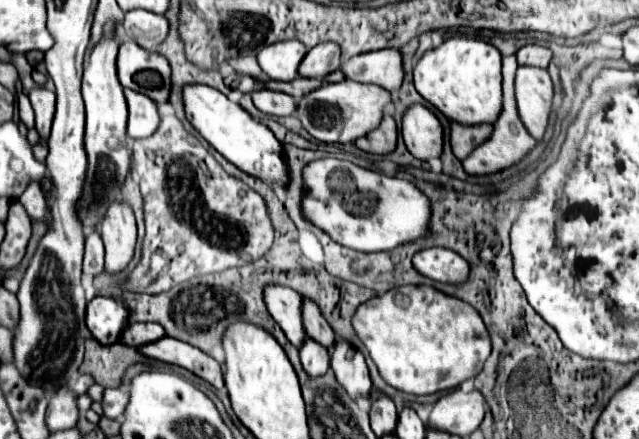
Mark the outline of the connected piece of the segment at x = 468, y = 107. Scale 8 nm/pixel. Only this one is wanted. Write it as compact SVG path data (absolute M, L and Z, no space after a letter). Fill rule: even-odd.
M454 36L426 52L414 68L414 84L420 96L448 120L464 126L494 124L502 112L502 56L492 44L478 38Z

